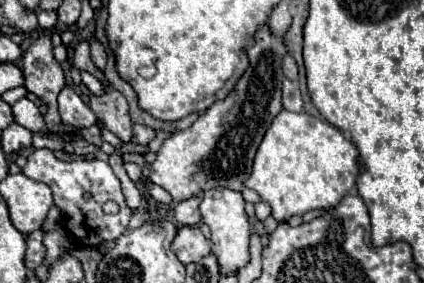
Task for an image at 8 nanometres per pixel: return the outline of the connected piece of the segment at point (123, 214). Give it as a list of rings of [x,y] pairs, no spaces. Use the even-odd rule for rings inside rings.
[[[36,149],[30,157],[28,163],[22,169],[24,175],[28,175],[34,181],[42,181],[46,183],[52,193],[54,193],[54,203],[60,207],[62,215],[64,215],[64,227],[74,235],[74,239],[82,245],[90,245],[90,247],[100,247],[104,243],[112,243],[116,241],[128,221],[132,211],[126,207],[124,203],[124,195],[120,191],[120,181],[116,179],[116,175],[112,173],[110,165],[106,161],[60,161],[54,157],[54,153],[50,149]],[[90,193],[90,199],[86,201],[82,195]],[[106,201],[116,201],[120,205],[120,213],[118,215],[106,215],[102,211],[102,205]],[[84,229],[84,233],[80,233]]]

